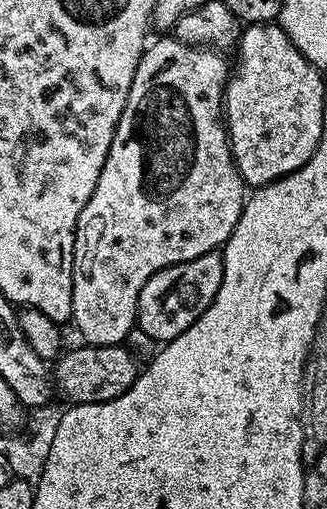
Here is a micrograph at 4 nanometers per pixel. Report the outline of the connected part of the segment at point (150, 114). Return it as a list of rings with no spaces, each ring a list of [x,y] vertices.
[[[176,36],[150,41],[141,53],[123,116],[119,116],[103,172],[99,172],[99,184],[95,184],[95,192],[91,192],[91,200],[87,200],[77,221],[71,322],[77,325],[82,343],[122,345],[134,333],[143,284],[163,268],[220,251],[235,224],[239,224],[247,187],[233,163],[229,131],[223,117],[225,83],[231,73],[225,58],[224,53],[204,46],[189,46]]]

